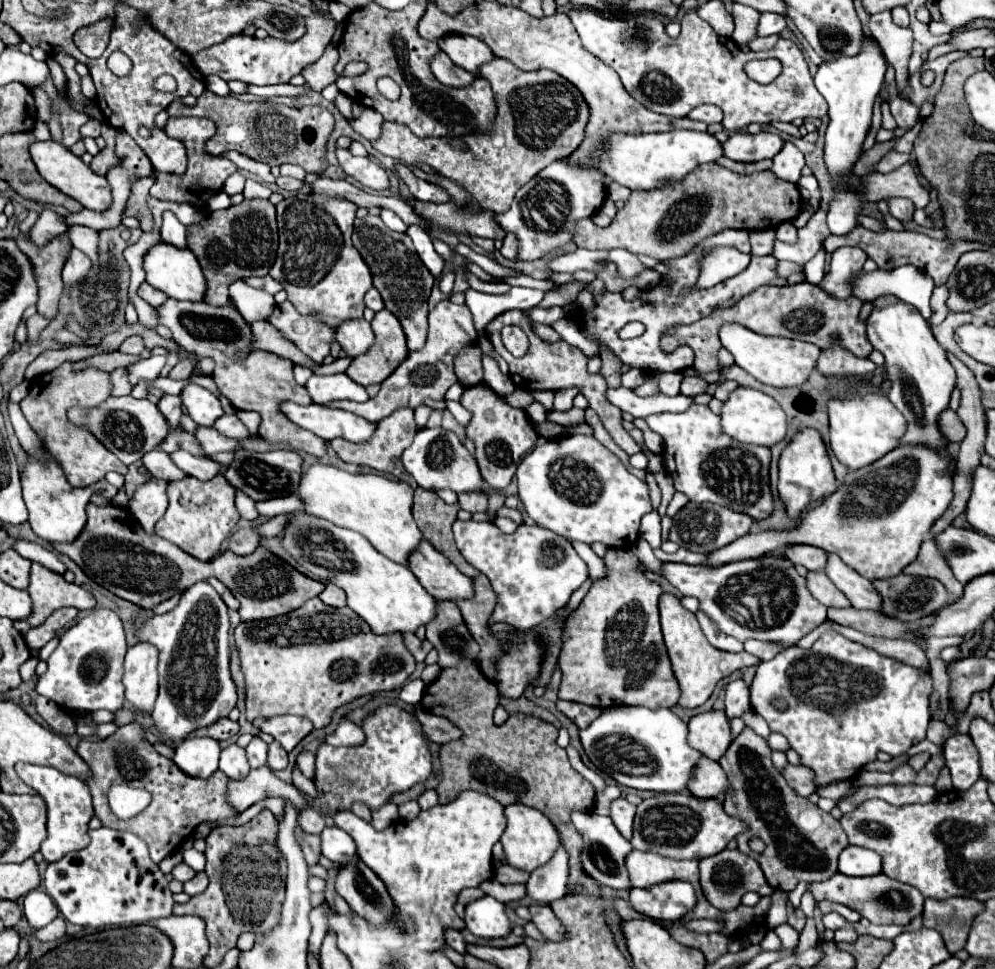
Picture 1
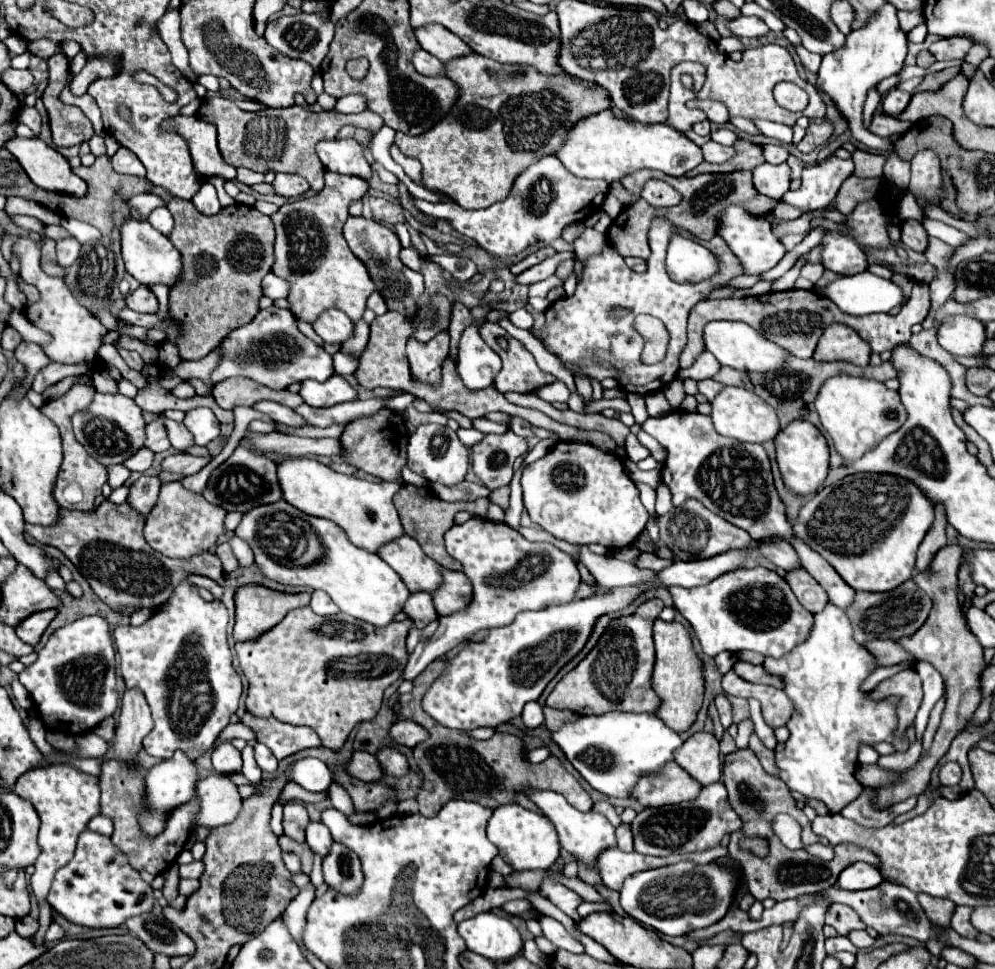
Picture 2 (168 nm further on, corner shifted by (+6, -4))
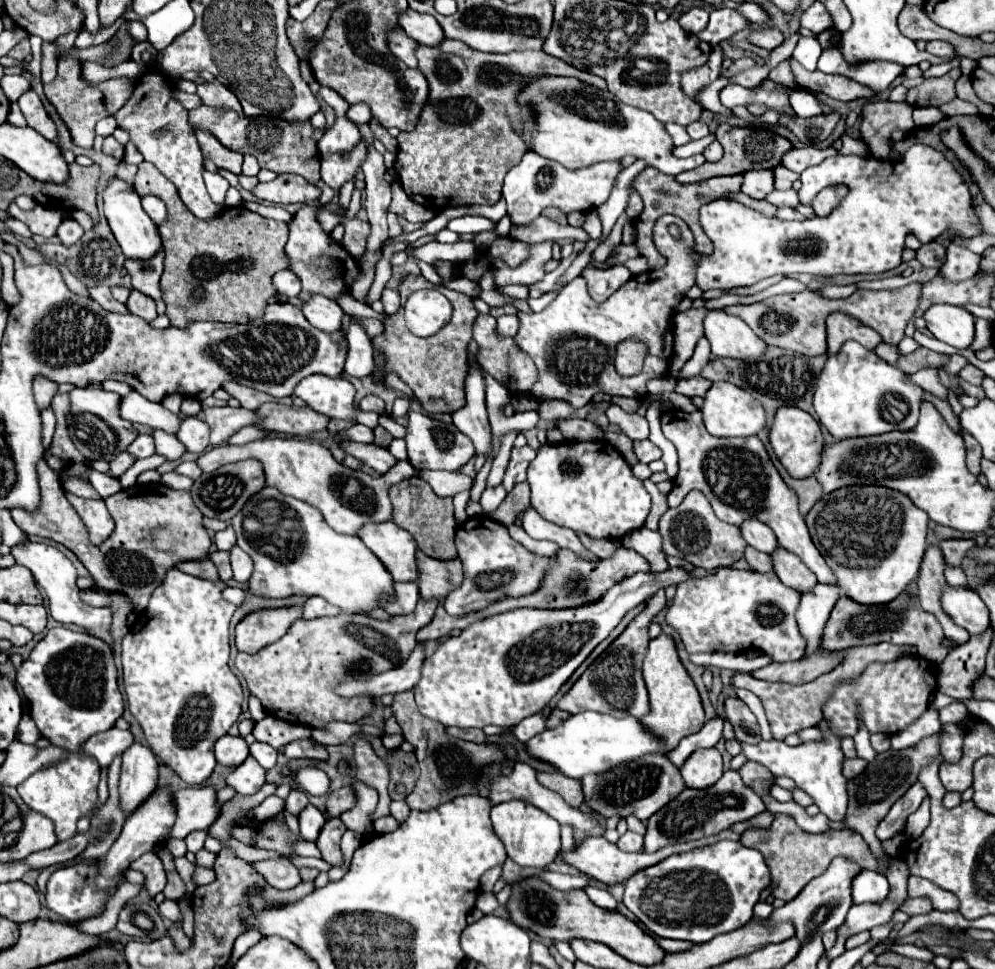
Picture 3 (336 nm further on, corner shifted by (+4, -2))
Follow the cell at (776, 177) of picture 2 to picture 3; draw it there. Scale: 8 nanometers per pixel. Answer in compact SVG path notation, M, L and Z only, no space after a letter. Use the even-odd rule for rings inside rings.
M752 169L744 175L742 193L754 199L764 199L772 191L774 191L774 169Z

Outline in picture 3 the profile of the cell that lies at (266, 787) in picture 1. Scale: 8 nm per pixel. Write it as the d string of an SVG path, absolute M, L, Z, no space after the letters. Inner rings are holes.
M212 785L180 789L174 793L174 803L178 817L170 831L170 837L178 839L184 839L190 831L208 829L220 813L216 789Z

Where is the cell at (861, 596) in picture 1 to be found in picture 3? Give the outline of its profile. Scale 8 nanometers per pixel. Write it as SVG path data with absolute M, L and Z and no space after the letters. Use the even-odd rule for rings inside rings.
M666 409L662 413L662 433L668 441L674 443L680 459L680 469L676 479L672 481L674 487L668 495L670 507L678 507L688 491L698 489L706 495L718 519L738 527L750 519L762 521L776 533L780 547L798 555L820 583L836 585L834 573L812 543L804 517L798 513L796 493L786 487L758 437L718 439L706 431L700 411L684 413L680 409Z

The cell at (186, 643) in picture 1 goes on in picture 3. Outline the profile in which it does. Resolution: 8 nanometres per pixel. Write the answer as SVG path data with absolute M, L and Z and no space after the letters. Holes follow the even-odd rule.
M170 569L166 581L150 597L146 611L142 611L132 629L122 637L122 671L128 709L140 723L146 743L154 755L172 767L188 785L200 785L216 767L214 743L228 733L240 717L242 685L228 667L230 643L228 625L236 605L222 599L222 581L212 583Z

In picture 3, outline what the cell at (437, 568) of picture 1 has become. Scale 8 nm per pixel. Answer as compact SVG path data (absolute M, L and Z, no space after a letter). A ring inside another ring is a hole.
M386 521L380 525L364 525L358 537L386 565L394 581L418 581L418 545L406 529L400 529L396 523Z

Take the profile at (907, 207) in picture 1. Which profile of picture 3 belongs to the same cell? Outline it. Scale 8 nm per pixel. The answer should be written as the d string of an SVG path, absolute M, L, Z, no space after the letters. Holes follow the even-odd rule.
M930 241L924 243L918 251L916 251L916 259L924 265L924 267L940 267L942 261L946 259L946 249L940 241Z

